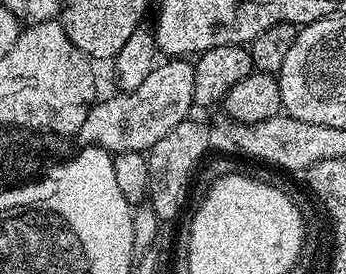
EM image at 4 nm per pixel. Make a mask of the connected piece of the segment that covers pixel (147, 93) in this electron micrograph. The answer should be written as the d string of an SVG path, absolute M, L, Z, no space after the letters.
M179 56L160 61L153 72L149 72L149 77L133 88L133 92L115 92L112 98L92 105L81 131L82 141L99 146L112 155L151 150L161 136L177 128L177 124L188 121L190 114L187 113L195 106L194 83L195 68L190 61Z

